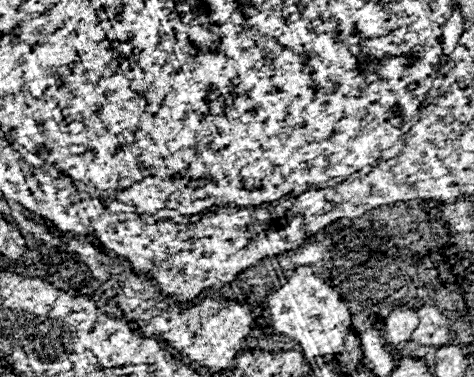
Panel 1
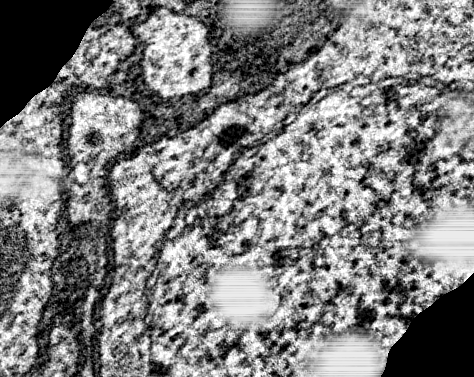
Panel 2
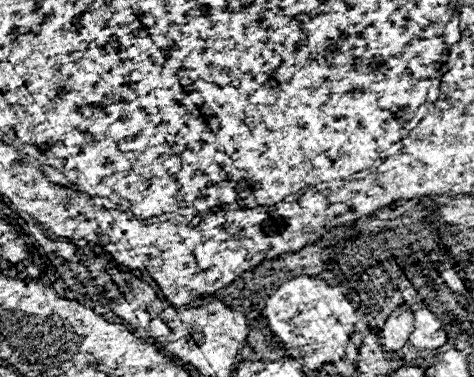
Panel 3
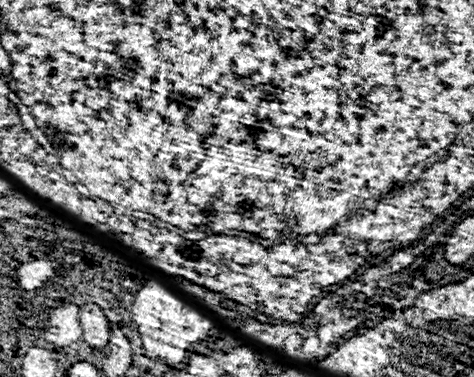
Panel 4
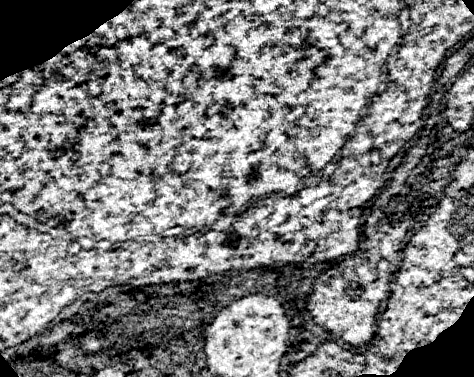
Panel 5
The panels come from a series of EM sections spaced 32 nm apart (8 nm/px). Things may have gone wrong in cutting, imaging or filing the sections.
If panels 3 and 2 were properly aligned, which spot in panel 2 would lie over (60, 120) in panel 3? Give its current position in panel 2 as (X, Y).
(193, 372)

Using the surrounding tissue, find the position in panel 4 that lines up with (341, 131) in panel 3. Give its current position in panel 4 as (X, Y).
(117, 158)

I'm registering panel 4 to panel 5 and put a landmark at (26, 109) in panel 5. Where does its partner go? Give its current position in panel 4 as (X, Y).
(88, 25)

